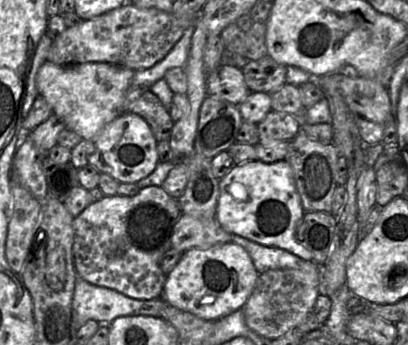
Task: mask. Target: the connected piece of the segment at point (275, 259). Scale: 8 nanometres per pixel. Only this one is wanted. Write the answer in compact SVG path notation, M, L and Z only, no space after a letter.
M232 235L231 242L248 252L258 273L271 269L296 269L304 263L303 259L284 249L264 246L244 237Z

